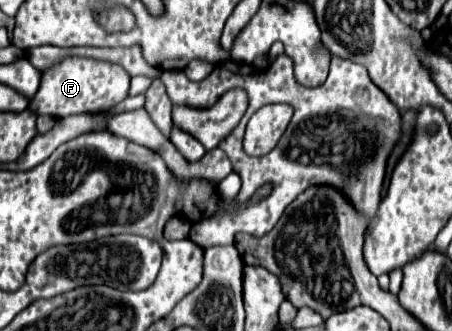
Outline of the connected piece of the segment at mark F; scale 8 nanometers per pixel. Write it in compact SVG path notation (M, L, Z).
M65 57L49 69L41 71L41 81L37 93L29 99L29 107L35 115L65 117L89 111L91 107L113 109L129 95L129 73L115 63L85 59L85 57Z

